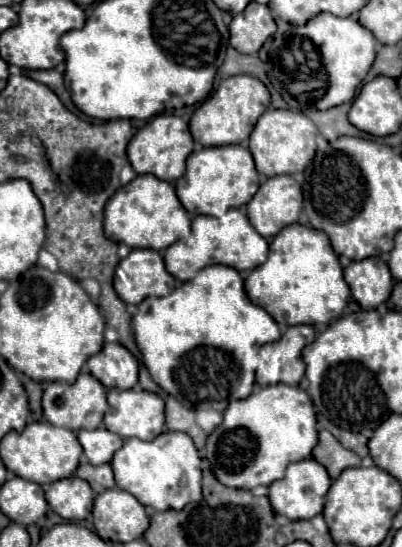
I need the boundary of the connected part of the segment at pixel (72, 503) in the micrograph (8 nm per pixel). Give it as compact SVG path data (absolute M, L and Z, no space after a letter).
M67 477L67 479L55 481L49 485L45 497L49 507L63 519L81 521L91 517L95 493L89 487L89 483L85 483L85 479Z

